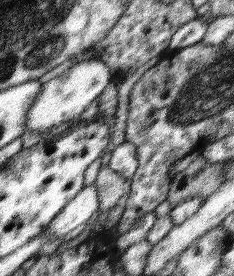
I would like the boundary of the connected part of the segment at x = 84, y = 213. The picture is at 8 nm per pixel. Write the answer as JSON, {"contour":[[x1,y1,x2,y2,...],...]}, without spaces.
{"contour":[[93,184,81,190,75,199,48,225,48,233,56,235,60,240,69,235,81,224,87,224,93,213,97,213,99,205,98,191]]}

